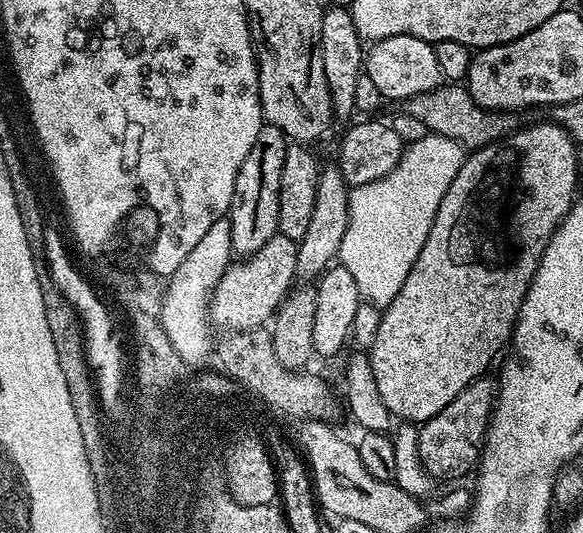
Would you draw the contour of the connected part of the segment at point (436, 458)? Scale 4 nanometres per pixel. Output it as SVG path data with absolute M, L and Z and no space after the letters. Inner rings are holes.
M479 378L464 386L464 390L460 390L460 394L456 394L456 398L452 398L452 402L448 402L448 406L440 410L440 414L428 418L419 427L420 462L424 462L428 474L439 481L458 480L469 472L471 475L477 469L496 399L495 381L486 379Z

